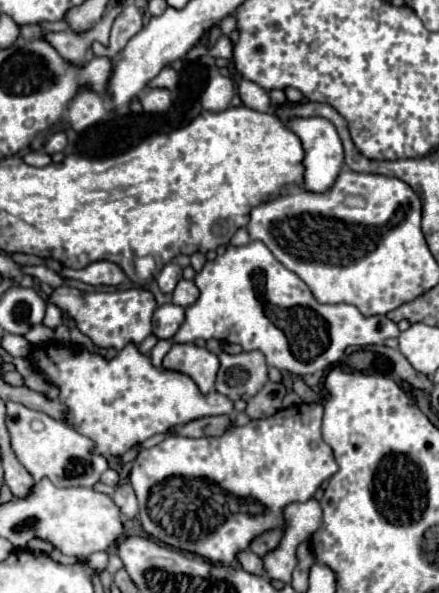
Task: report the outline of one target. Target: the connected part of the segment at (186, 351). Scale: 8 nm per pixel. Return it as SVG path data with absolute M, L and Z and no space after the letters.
M174 343L168 355L162 363L164 369L184 371L188 377L194 379L194 383L200 387L200 391L208 393L214 387L214 379L220 367L218 355L210 353L206 347L198 347L194 343Z

